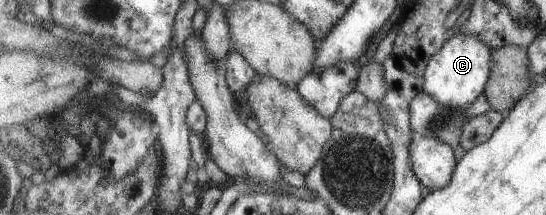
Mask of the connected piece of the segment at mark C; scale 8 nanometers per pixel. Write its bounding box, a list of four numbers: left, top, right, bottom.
[421,34,491,109]

